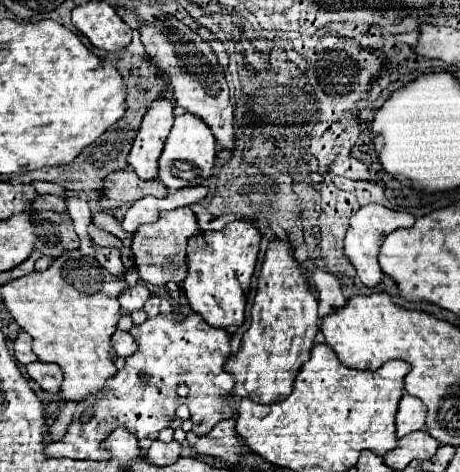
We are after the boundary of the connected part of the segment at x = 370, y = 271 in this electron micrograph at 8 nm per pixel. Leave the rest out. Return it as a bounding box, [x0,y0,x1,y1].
[344,204,416,288]

